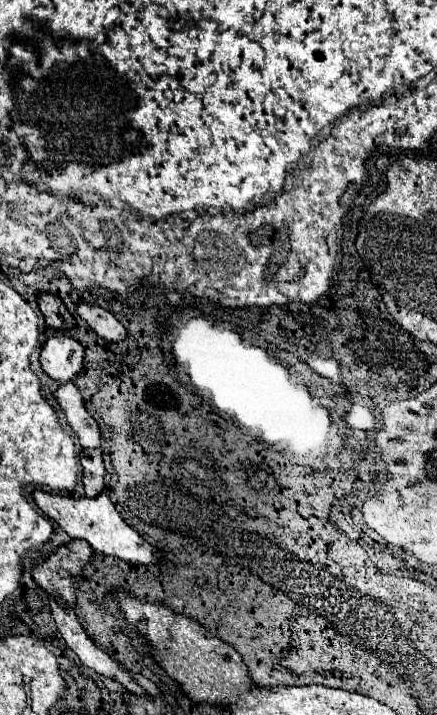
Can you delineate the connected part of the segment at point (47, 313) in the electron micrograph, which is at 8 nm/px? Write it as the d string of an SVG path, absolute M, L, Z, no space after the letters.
M40 292L36 302L38 302L40 312L44 314L44 322L46 322L48 328L62 332L62 330L68 330L68 328L74 326L72 314L64 308L64 304L58 296L48 294L48 292Z

